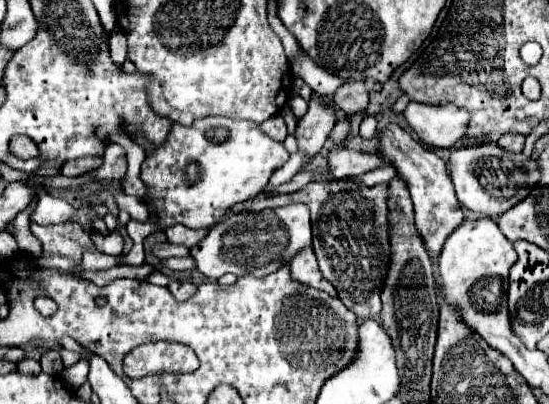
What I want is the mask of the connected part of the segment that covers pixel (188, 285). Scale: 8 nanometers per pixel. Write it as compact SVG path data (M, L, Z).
M172 280L168 284L168 290L172 292L172 296L176 300L188 300L192 294L196 294L196 284L190 282L190 280Z

